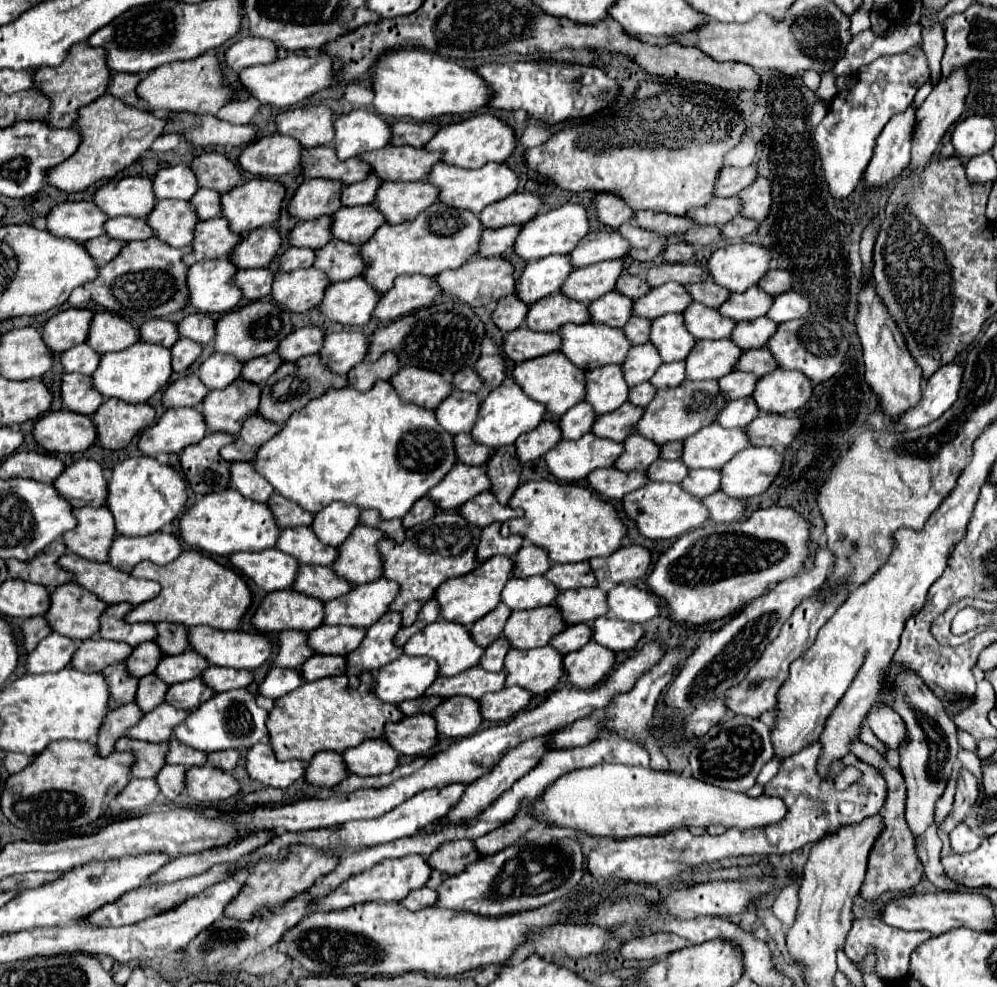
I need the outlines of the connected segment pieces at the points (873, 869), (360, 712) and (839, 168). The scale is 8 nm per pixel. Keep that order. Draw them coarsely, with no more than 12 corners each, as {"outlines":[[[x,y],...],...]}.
{"outlines":[[[852,743],[888,783],[880,811],[886,831],[874,843],[860,895],[916,887],[924,875],[906,811],[906,781],[882,755]],[[362,671],[304,683],[266,721],[276,759],[308,763],[404,717]],[[922,47],[878,57],[814,131],[834,201],[930,75]]]}

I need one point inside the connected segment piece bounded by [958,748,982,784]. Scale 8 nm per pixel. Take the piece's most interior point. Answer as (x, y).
(969, 760)

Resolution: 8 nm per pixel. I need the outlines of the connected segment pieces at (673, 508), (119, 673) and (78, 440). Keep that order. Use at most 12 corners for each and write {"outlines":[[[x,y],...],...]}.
{"outlines":[[[674,483],[628,493],[624,513],[648,539],[676,539],[708,519]],[[124,663],[102,671],[110,687],[110,709],[134,701],[138,679]],[[62,409],[42,415],[32,437],[68,455],[96,439],[90,417]]]}

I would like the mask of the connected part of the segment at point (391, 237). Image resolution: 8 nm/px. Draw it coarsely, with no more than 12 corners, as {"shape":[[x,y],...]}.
{"shape":[[434,203],[360,247],[380,295],[398,275],[464,265],[480,219]]}

